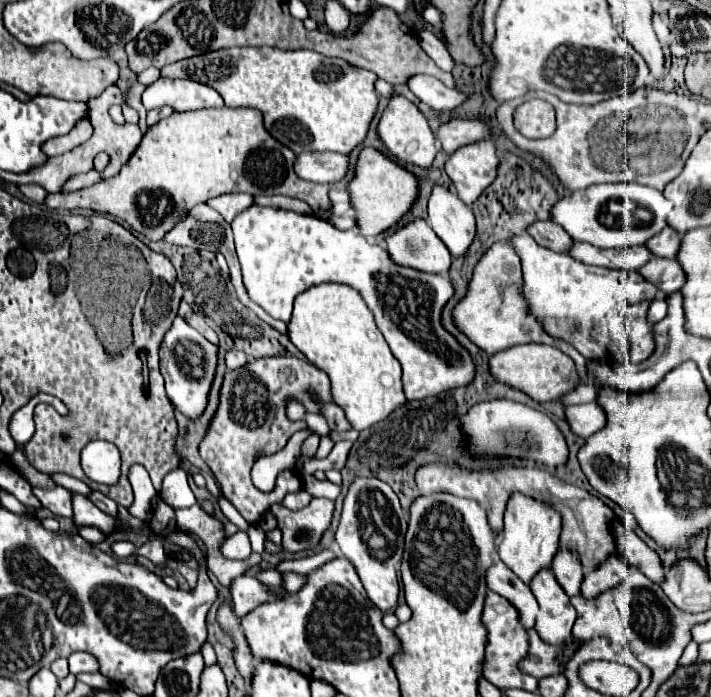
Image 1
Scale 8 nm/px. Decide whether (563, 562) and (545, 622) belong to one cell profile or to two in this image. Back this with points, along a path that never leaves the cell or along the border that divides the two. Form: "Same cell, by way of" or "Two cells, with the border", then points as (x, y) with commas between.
Two cells, with the border (551, 568), (551, 570), (554, 572), (555, 578), (558, 580), (558, 583), (560, 583), (562, 589), (566, 592), (566, 595), (570, 596), (571, 598)

